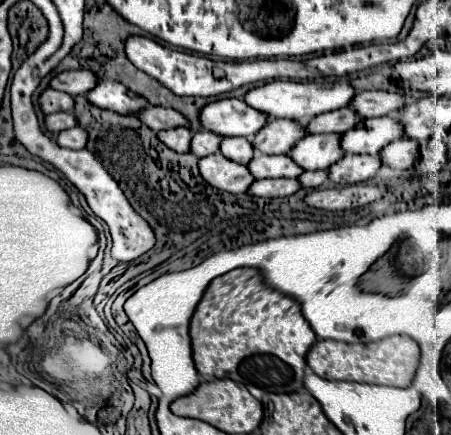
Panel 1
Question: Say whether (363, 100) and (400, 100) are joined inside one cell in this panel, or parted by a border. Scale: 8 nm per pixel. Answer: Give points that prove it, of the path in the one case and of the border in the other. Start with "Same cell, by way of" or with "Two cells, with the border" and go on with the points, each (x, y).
Same cell, by way of (363, 96)

